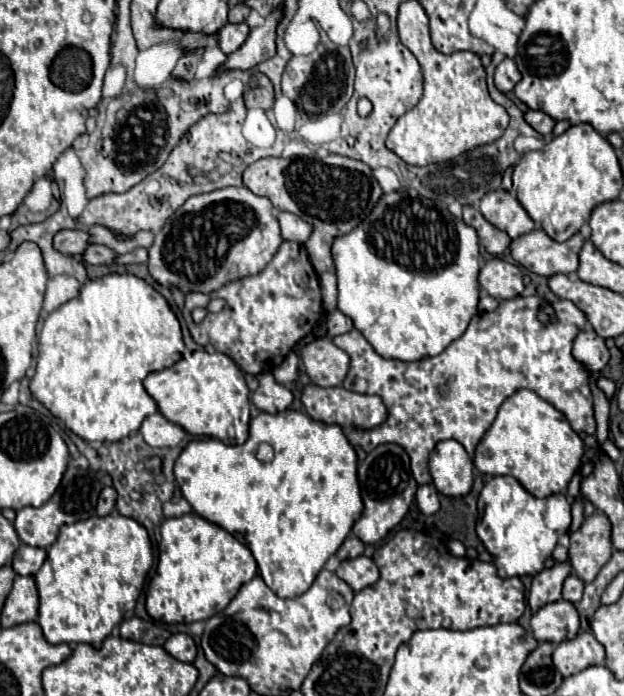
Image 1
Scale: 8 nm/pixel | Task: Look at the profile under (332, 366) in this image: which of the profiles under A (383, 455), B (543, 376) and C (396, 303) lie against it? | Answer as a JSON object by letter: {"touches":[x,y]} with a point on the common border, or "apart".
{"A":"apart","B":{"touches":[347,354]},"C":"apart"}

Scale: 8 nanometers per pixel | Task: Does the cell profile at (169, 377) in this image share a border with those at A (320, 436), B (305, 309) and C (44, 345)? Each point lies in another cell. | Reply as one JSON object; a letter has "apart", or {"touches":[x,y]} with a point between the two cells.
{"A":{"touches":[236,444]},"B":{"touches":[229,358]},"C":{"touches":[155,371]}}

